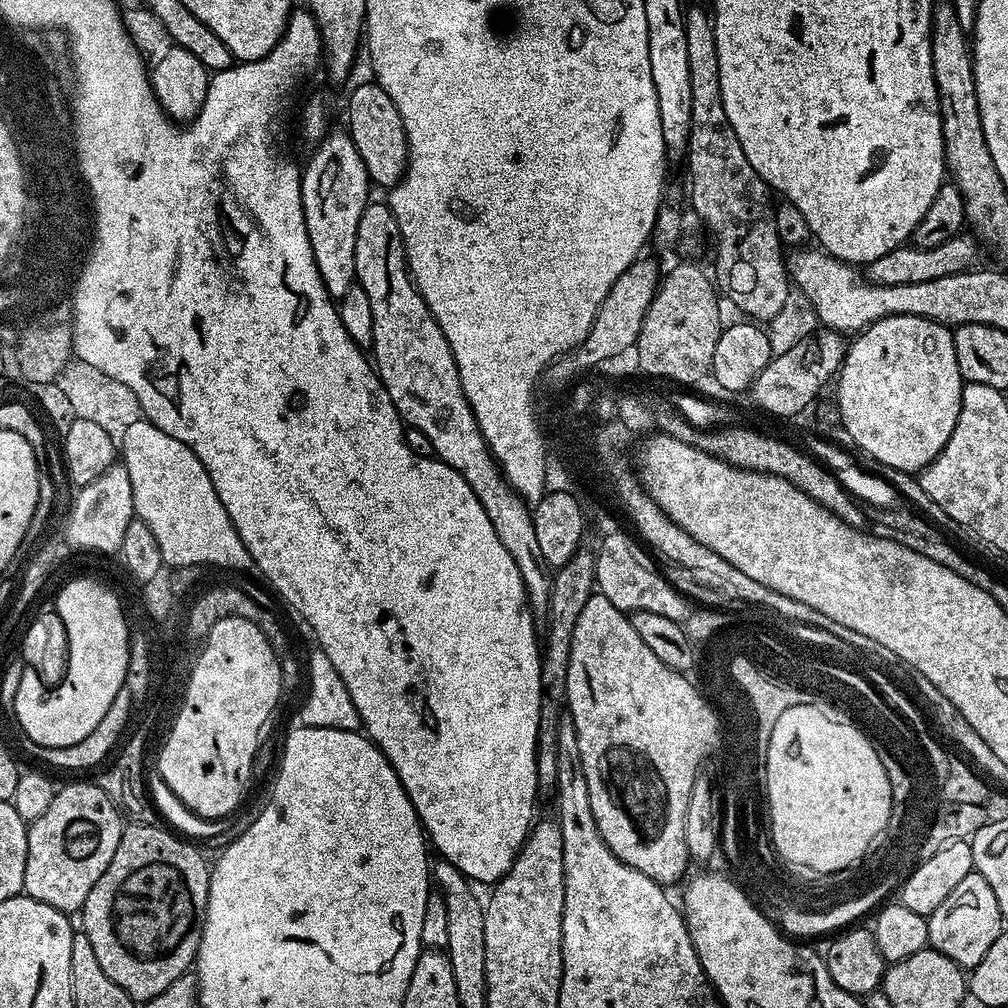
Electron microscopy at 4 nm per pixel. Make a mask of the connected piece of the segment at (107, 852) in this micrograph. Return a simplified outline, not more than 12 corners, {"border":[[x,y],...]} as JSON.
{"border":[[68,784],[28,829],[24,892],[79,913],[122,813]]}

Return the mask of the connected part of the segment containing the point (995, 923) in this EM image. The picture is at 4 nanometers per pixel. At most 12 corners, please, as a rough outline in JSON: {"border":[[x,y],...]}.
{"border":[[975,870],[927,921],[928,944],[964,970],[1004,927]]}

